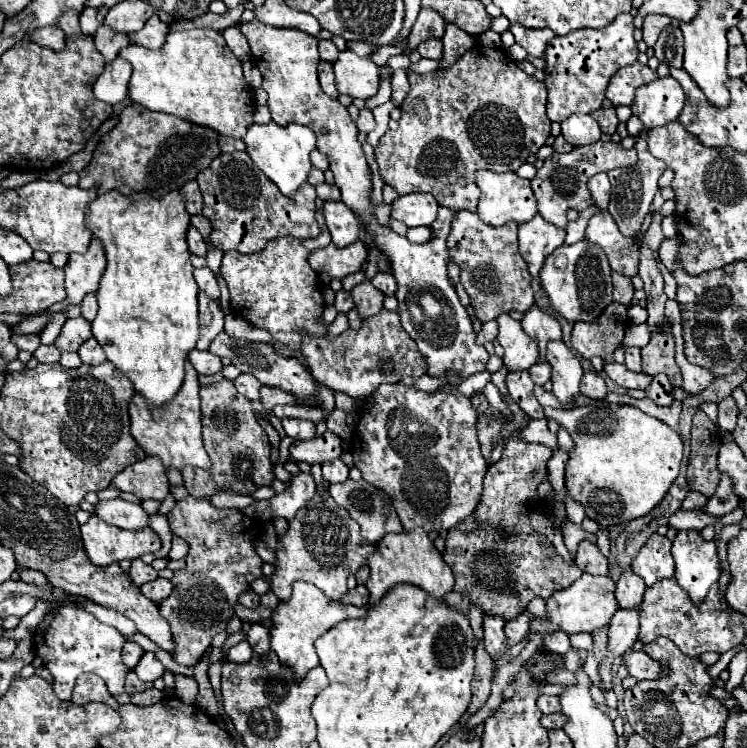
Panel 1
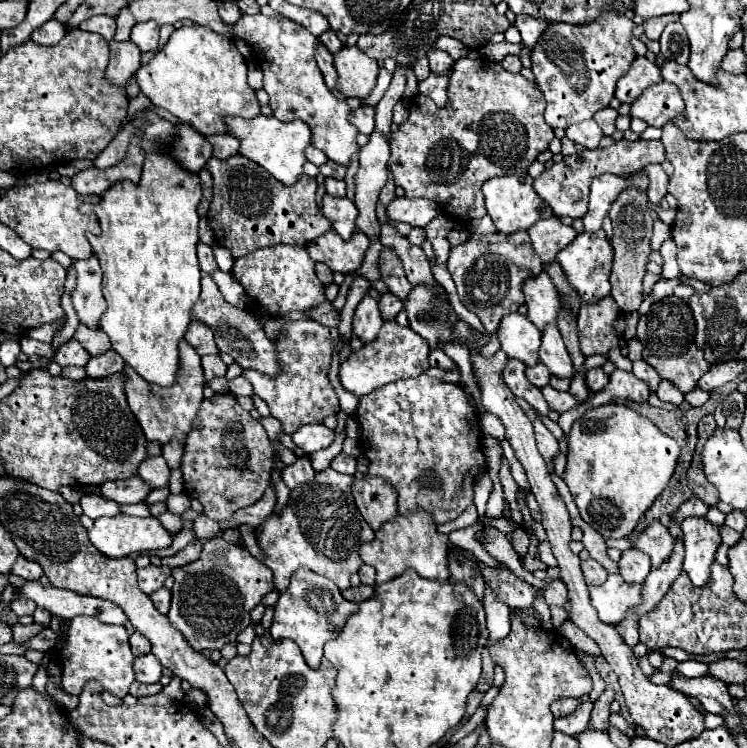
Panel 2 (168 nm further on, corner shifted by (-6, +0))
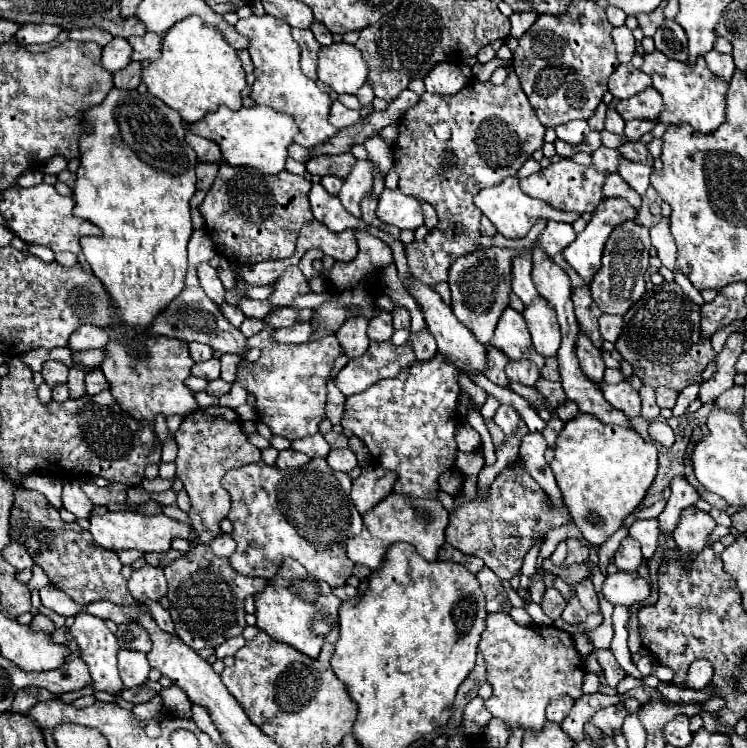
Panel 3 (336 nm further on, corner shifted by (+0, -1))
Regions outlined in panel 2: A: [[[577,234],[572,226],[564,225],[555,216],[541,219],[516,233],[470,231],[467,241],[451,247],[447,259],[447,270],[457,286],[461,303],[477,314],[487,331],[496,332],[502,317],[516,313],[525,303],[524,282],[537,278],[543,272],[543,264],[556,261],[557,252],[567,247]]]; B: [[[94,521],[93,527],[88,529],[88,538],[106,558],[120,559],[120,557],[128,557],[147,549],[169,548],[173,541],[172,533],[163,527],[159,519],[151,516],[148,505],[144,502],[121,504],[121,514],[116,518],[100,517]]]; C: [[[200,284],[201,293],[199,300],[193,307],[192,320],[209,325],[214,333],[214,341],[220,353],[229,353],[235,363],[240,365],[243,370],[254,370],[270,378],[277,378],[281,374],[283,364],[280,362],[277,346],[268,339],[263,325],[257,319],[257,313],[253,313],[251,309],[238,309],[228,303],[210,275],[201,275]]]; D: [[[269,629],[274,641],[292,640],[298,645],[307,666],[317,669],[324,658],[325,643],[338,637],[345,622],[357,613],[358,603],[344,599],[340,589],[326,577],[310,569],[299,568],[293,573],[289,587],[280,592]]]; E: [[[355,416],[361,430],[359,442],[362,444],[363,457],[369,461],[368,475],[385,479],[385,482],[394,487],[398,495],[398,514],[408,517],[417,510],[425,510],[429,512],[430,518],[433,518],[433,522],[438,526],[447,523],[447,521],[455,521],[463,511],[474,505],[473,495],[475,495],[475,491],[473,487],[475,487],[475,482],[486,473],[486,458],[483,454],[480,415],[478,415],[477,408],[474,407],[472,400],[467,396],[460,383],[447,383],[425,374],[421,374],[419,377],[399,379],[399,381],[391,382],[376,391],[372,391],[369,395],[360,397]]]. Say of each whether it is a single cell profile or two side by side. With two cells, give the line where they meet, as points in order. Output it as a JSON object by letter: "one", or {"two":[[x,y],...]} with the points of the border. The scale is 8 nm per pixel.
{"A":{"two":[[526,229],[532,249],[542,264]]},"B":{"two":[[121,514],[142,517],[151,516]]},"C":"one","D":"one","E":"one"}

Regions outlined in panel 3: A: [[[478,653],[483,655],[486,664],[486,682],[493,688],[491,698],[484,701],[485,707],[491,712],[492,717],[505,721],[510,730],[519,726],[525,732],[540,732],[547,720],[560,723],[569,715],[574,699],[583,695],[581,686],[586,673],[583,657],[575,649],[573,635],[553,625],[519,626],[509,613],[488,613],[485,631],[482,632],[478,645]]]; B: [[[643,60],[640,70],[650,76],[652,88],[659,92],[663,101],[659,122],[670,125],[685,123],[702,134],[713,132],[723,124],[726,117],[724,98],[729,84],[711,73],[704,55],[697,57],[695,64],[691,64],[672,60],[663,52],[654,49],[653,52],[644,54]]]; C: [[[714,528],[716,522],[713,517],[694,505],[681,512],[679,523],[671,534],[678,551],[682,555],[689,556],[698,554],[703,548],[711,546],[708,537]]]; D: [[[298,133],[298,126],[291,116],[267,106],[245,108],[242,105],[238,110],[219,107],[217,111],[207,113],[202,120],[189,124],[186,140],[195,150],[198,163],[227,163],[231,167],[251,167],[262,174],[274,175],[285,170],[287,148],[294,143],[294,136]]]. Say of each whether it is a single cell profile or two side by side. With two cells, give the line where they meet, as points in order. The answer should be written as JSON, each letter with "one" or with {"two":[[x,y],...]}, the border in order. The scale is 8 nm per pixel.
{"A":{"two":[[574,698],[568,694],[558,695],[553,698],[546,705],[545,716],[547,719]]},"B":"one","C":"one","D":{"two":[[187,129],[213,141],[218,146],[222,162]]}}

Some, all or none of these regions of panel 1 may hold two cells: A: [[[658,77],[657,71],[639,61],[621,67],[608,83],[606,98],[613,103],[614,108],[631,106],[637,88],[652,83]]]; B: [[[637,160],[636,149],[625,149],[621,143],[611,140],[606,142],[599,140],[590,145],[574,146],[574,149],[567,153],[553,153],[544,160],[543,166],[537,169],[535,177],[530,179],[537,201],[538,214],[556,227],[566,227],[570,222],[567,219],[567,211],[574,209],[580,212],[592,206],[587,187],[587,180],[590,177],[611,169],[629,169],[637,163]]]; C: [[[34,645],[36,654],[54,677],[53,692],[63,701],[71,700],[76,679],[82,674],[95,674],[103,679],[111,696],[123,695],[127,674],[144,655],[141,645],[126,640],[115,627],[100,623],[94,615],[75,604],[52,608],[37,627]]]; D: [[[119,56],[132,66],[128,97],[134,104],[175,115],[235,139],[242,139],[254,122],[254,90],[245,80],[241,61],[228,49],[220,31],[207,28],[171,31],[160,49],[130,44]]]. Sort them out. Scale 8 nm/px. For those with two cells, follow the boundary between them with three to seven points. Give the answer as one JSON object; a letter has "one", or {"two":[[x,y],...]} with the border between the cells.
{"A":"one","B":"one","C":{"two":[[126,640],[121,649],[121,660],[129,670]]},"D":"one"}

